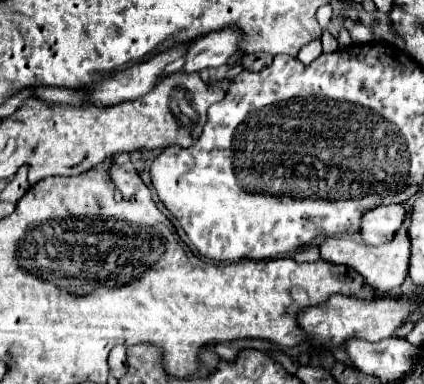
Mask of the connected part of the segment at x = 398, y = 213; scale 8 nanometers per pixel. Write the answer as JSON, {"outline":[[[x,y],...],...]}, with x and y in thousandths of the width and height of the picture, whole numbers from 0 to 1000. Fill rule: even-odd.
{"outline":[[[950,534],[884,539],[851,565],[847,612],[861,638],[903,638],[941,602],[955,565],[960,544]]]}

